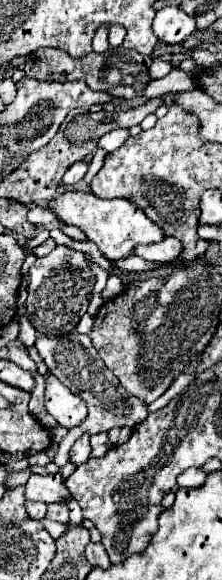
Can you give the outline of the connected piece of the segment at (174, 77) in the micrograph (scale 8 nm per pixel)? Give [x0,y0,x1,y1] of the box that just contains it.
[141,69,197,99]

